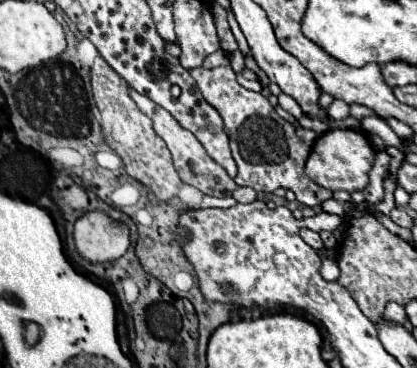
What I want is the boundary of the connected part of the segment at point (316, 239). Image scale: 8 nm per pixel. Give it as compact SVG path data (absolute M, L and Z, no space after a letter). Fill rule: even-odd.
M301 229L301 239L303 239L311 249L315 249L315 251L325 249L319 233L315 233L315 231L311 231L311 229Z

